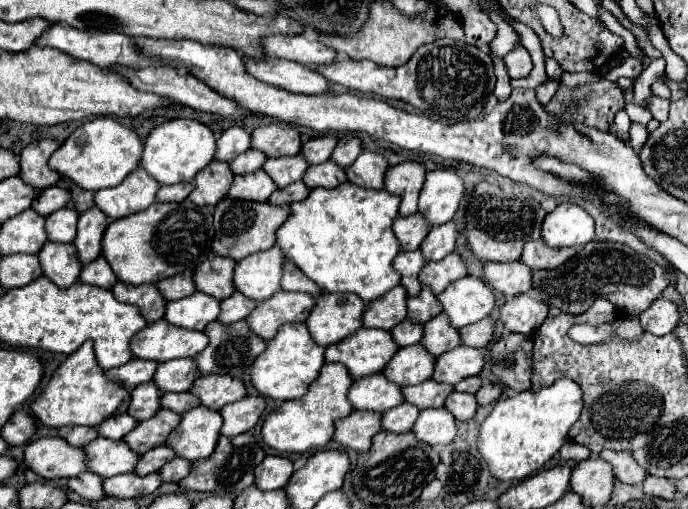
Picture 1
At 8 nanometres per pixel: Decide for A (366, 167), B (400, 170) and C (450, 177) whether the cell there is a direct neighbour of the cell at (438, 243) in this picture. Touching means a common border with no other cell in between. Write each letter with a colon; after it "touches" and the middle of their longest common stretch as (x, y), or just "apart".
A: apart
B: apart
C: touches (441, 223)

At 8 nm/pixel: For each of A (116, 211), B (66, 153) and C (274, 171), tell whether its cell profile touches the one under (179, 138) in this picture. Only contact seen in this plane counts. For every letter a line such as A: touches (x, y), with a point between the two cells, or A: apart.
A: touches (150, 175)
B: touches (141, 152)
C: apart

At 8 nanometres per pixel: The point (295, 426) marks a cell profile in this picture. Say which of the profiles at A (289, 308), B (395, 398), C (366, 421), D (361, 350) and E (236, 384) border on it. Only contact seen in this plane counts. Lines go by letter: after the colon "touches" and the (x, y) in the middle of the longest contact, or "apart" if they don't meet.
A: apart
B: touches (347, 395)
C: touches (338, 420)
D: touches (344, 365)
E: apart

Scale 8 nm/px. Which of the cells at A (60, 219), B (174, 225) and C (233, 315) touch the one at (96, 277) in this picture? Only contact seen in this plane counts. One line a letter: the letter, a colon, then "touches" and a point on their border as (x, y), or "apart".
A: apart
B: touches (110, 266)
C: apart

